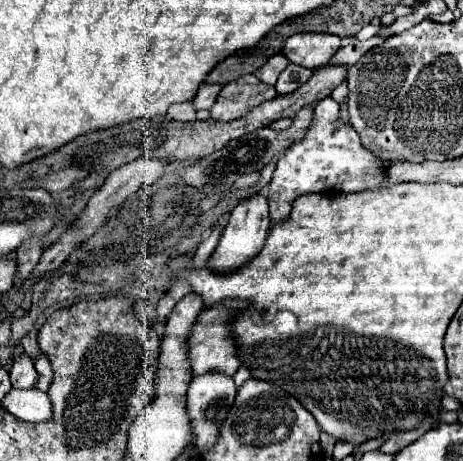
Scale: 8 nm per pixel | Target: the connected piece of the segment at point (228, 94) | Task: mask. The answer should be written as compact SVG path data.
M245 74L223 86L215 104L209 108L209 114L213 120L229 122L229 118L239 118L247 114L251 108L275 96L277 96L275 86L263 84L253 74Z

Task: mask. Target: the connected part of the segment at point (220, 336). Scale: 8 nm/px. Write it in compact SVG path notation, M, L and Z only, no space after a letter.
M213 306L213 310L203 310L199 314L191 330L191 336L187 340L187 358L191 362L193 378L201 374L211 374L211 372L233 376L241 366L241 362L237 362L237 356L233 354L233 342L225 338L225 326L221 326L221 322L225 322L225 306Z

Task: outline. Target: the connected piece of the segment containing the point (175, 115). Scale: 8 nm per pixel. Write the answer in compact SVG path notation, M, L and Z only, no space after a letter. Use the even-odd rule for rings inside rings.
M179 102L179 104L171 104L167 116L171 120L181 120L181 122L193 122L195 120L195 108L191 102Z

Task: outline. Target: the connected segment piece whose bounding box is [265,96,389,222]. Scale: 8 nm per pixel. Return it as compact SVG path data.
M329 96L317 102L313 110L311 126L303 138L293 142L279 158L273 178L269 182L267 200L271 222L285 218L297 196L307 192L363 192L379 188L387 182L387 164L373 150L361 144L359 134L353 126L341 120L341 106Z

